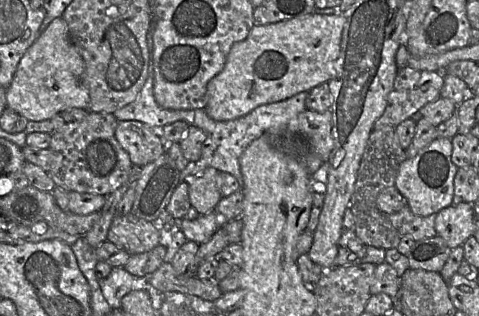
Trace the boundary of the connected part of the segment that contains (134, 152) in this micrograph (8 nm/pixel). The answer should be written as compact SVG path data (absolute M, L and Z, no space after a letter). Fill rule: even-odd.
M119 121L115 138L128 153L133 165L143 167L167 152L159 132L139 121Z

